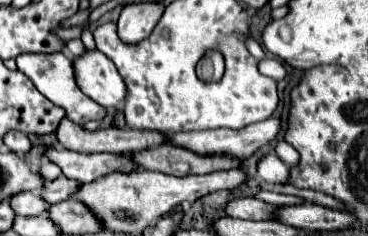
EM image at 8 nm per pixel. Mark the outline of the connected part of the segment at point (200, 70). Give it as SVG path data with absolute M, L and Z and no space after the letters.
M207 51L199 65L197 65L197 75L203 81L219 81L223 75L223 55L221 51Z

